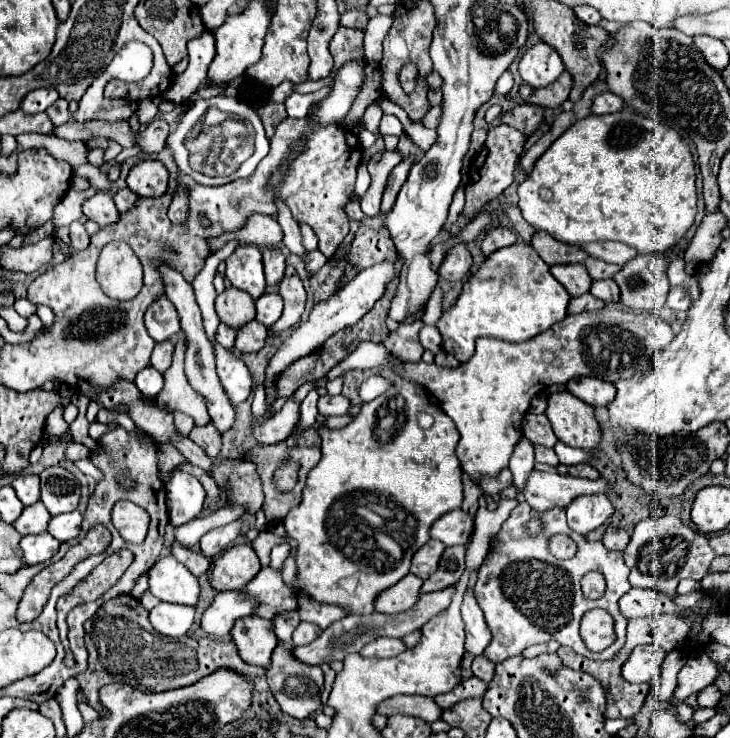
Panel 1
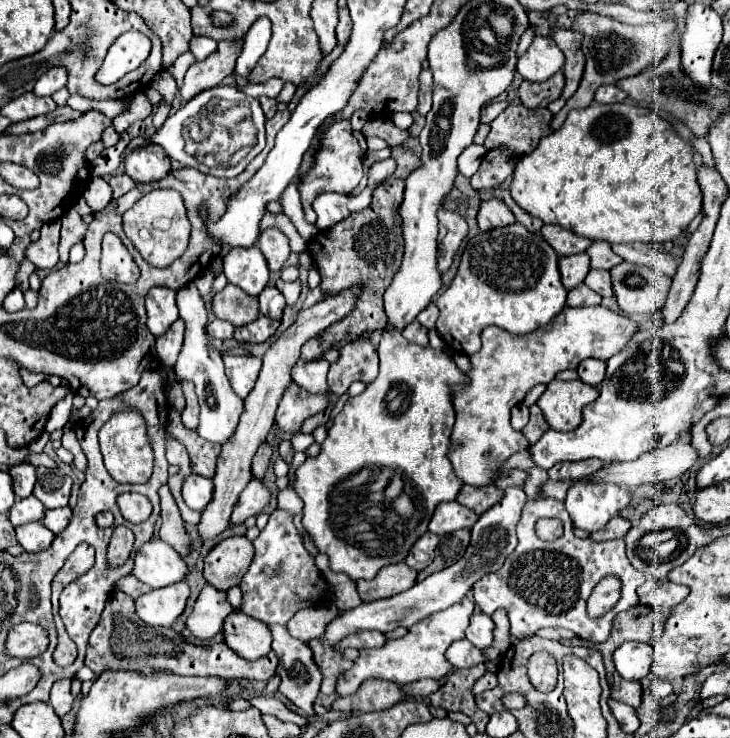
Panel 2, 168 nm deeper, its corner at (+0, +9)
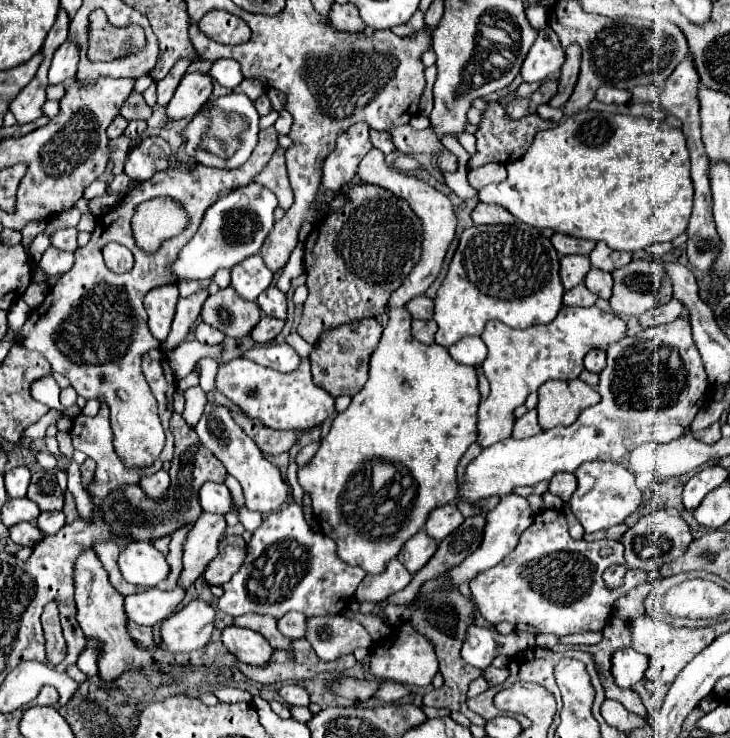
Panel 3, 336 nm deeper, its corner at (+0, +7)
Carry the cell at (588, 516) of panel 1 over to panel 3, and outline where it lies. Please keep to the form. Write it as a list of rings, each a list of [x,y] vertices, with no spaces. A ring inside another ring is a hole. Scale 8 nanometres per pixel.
[[[591,461],[583,463],[573,475],[577,477],[577,491],[567,505],[587,533],[595,533],[623,523],[631,513],[637,511],[643,501],[643,493],[637,489],[633,473],[623,463]]]

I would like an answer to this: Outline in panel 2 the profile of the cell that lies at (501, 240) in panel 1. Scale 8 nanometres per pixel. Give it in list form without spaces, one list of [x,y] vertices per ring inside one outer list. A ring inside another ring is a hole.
[[[489,199],[489,201],[481,201],[477,221],[479,221],[481,231],[491,231],[491,229],[497,229],[497,227],[513,225],[515,217],[513,217],[513,213],[509,211],[509,207],[503,201]]]

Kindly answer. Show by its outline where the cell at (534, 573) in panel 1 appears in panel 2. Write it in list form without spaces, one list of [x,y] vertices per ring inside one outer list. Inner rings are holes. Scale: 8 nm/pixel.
[[[527,499],[521,519],[517,523],[517,535],[519,545],[517,549],[505,559],[505,565],[495,571],[483,575],[475,585],[475,603],[479,609],[487,615],[491,615],[495,609],[503,607],[507,609],[509,621],[511,621],[511,635],[513,637],[531,637],[543,627],[563,627],[571,629],[577,637],[591,641],[591,643],[605,643],[605,639],[611,633],[613,619],[617,613],[627,611],[633,605],[639,605],[637,587],[645,581],[645,575],[641,571],[633,569],[627,555],[625,555],[625,543],[619,539],[613,541],[593,541],[593,539],[579,539],[573,533],[571,517],[565,509],[563,501],[557,499]],[[541,517],[557,517],[567,519],[567,535],[561,539],[547,543],[541,541],[535,535],[535,521]],[[603,577],[617,577],[621,581],[621,599],[617,605],[603,615],[601,619],[591,619],[587,615],[585,603],[593,591],[593,587]]]

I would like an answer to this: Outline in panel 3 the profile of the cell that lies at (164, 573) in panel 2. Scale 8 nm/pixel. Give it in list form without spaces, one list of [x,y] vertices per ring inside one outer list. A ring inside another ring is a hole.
[[[129,543],[117,559],[123,579],[139,587],[155,587],[169,573],[165,557],[151,543]]]

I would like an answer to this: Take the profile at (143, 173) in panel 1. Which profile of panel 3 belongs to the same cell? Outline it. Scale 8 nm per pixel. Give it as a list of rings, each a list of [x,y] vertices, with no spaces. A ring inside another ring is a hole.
[[[145,137],[139,145],[135,145],[125,161],[125,173],[131,179],[147,181],[157,171],[165,171],[169,165],[171,149],[169,143],[161,137]]]

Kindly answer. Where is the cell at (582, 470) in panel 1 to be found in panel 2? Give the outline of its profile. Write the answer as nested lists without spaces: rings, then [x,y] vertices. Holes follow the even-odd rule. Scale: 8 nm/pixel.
[[[585,459],[579,463],[557,463],[549,469],[551,479],[585,479],[591,473],[599,471],[603,463],[599,459]]]

